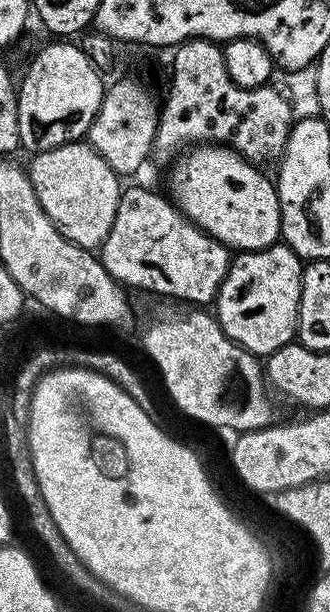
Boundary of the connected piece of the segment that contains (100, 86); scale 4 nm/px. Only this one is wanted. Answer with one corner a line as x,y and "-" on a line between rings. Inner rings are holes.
64,39
55,43
57,45
37,51
24,78
18,81
16,110
20,149
29,149
32,155
81,140
94,123
94,115
98,115
98,107
104,98
106,85
100,82
101,70
90,63
79,44

